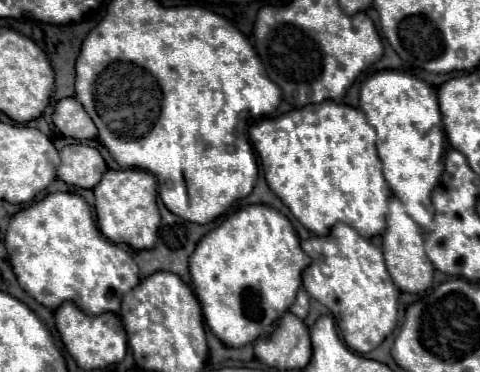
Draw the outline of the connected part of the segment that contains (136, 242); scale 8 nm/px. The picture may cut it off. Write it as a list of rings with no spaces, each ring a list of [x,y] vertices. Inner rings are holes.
[[[108,170],[98,186],[96,196],[96,218],[102,234],[114,244],[126,244],[134,250],[150,250],[159,239],[160,214],[157,206],[157,184],[154,176],[146,170]]]

